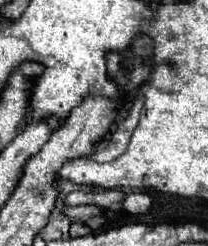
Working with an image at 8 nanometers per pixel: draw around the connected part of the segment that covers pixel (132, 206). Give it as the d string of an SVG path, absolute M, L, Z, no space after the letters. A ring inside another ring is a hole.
M135 192L129 194L123 202L123 208L131 214L145 214L151 208L151 196L145 192Z

